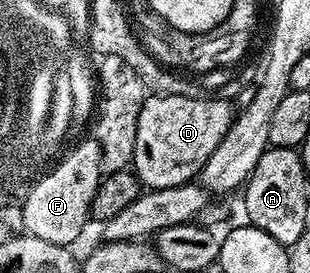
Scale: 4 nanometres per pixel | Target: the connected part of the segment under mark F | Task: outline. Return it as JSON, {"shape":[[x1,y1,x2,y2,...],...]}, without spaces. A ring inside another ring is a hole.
{"shape":[[87,138,80,144,78,141,62,153,59,161,60,164,58,162,52,167,47,180,35,189,27,202,27,225,22,227,22,231,45,242,71,246,89,225,93,194,97,194,97,186,104,175,99,143,94,138]]}

